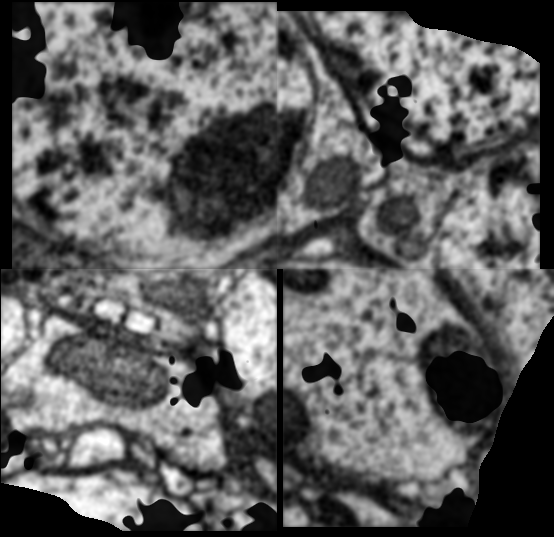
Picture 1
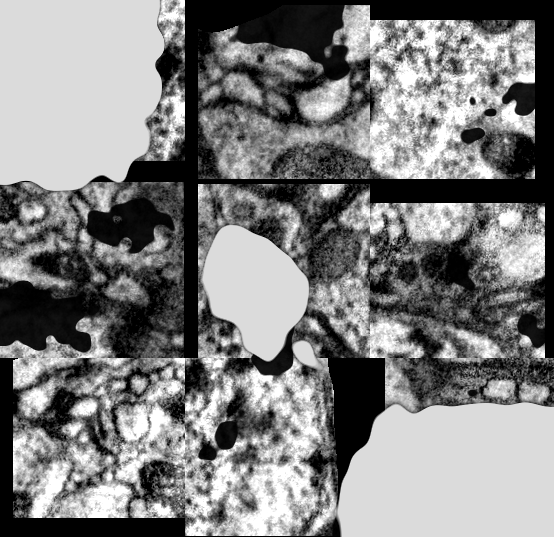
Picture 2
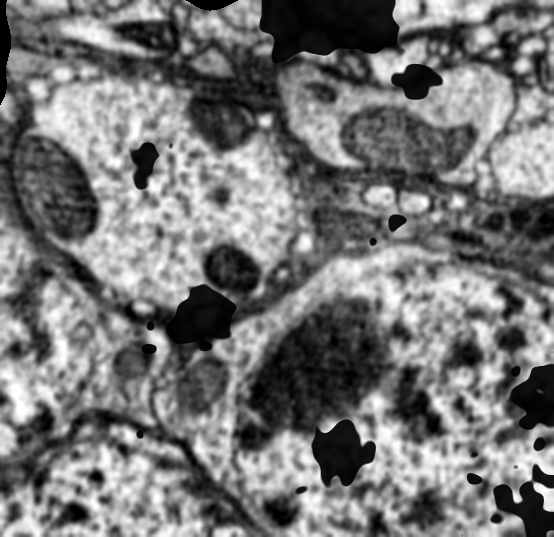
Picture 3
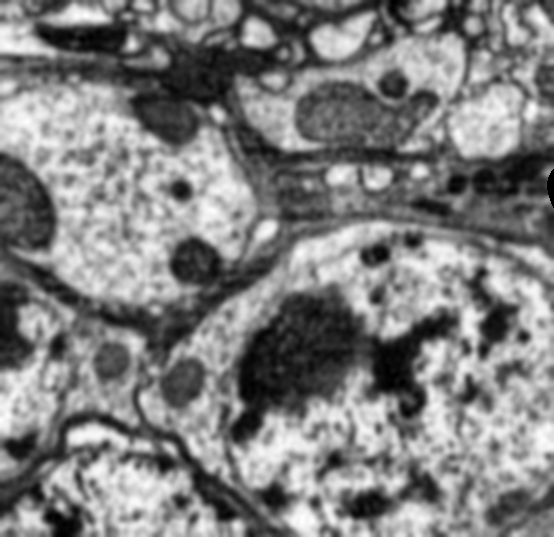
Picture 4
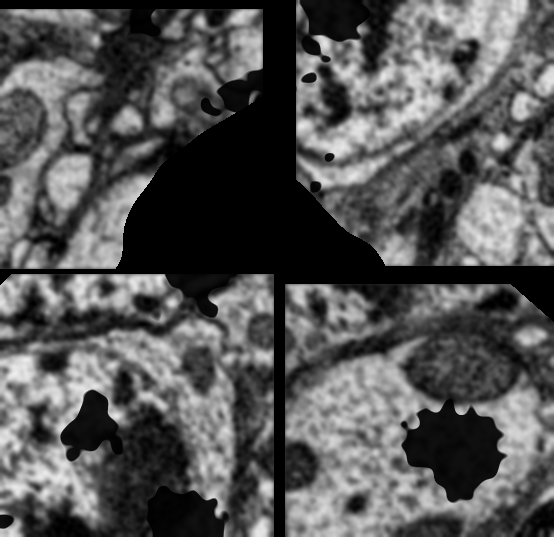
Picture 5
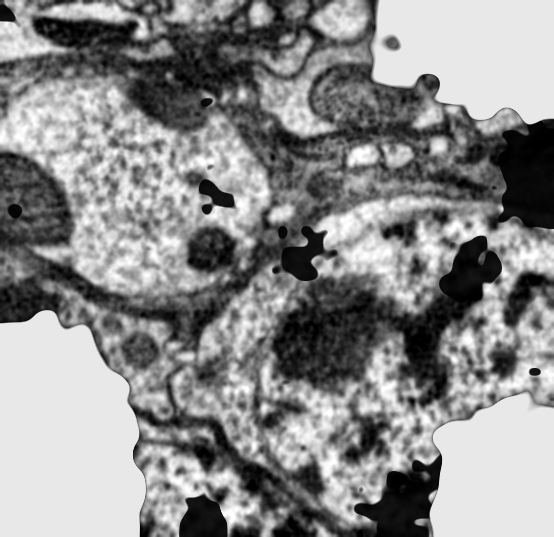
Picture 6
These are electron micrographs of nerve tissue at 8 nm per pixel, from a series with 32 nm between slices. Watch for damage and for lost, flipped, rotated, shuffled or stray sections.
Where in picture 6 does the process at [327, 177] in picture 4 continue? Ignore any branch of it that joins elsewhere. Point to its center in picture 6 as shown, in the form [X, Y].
[361, 157]

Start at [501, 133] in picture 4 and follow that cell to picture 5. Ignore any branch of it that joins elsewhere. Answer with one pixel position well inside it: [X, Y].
[487, 223]

